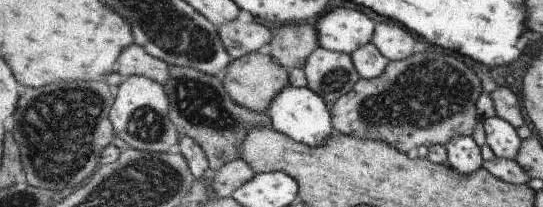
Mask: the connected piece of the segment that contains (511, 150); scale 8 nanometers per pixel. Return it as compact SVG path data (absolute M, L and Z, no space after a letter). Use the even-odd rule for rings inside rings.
M494 115L484 121L488 146L497 158L513 160L519 150L520 138L516 129L499 116Z

